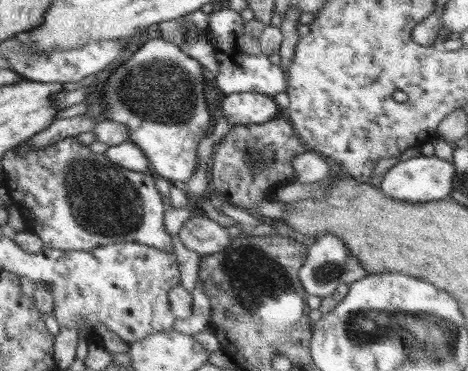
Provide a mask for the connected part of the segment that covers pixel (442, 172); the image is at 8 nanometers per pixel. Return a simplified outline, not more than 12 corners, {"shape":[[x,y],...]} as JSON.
{"shape":[[436,155],[399,160],[376,179],[402,203],[449,198],[452,162]]}

